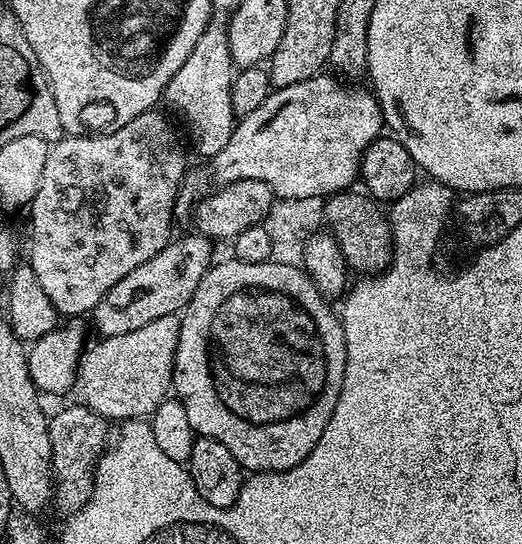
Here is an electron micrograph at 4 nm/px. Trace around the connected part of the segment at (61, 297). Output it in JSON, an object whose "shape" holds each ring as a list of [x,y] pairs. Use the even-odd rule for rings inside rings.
{"shape":[[[153,109],[142,113],[126,125],[100,133],[104,135],[89,133],[65,137],[48,148],[41,187],[30,206],[30,262],[43,292],[61,316],[87,316],[126,273],[138,269],[142,261],[150,261],[150,257],[173,238],[176,200],[180,198],[180,188],[186,179],[184,147],[175,129],[158,112]]]}

